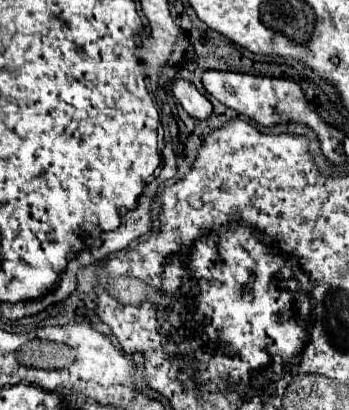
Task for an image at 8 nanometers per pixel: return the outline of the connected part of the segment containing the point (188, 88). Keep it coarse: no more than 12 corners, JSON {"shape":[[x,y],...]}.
{"shape":[[174,78],[172,94],[190,116],[204,120],[212,104],[188,80]]}

